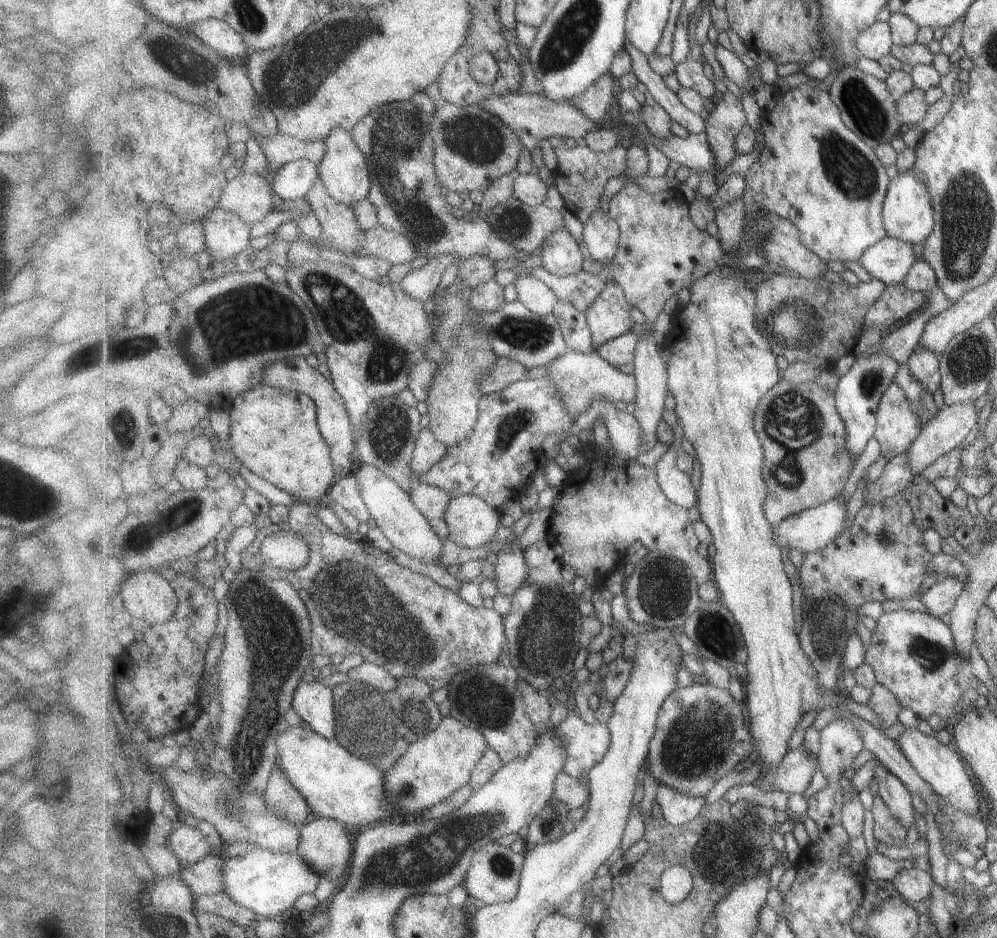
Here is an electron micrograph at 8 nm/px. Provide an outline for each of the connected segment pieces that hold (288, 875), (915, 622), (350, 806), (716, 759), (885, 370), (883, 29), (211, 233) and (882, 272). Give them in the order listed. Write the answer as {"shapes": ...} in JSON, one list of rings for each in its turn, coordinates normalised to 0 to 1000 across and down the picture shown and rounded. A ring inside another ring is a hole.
{"shapes":[[[[254,905],[250,906],[244,913],[229,914],[227,910],[224,912],[226,916],[225,921],[225,941],[226,951],[242,966],[255,970],[261,979],[272,979],[278,978],[278,974],[284,974],[288,972],[290,968],[296,966],[296,962],[301,955],[308,952],[316,951],[316,947],[322,942],[322,932],[317,931],[308,921],[308,918],[296,909],[283,909],[274,908],[268,905]]],[[[898,649],[886,655],[880,662],[879,671],[874,674],[867,707],[878,714],[880,728],[892,732],[906,755],[913,755],[924,768],[942,762],[956,770],[956,765],[961,764],[958,759],[960,759],[960,753],[964,752],[966,738],[972,733],[978,736],[984,729],[984,725],[976,719],[972,705],[965,703],[965,699],[960,696],[954,668],[929,652]]],[[[305,772],[290,775],[278,787],[278,818],[309,853],[316,871],[345,876],[361,886],[391,870],[392,857],[387,850],[386,823],[378,814],[356,806],[339,789],[326,787]]],[[[715,728],[683,732],[663,754],[648,818],[661,836],[678,840],[692,850],[706,850],[731,823],[758,800],[745,757],[727,735]]],[[[866,377],[859,382],[856,390],[837,410],[840,439],[849,450],[851,461],[851,479],[858,489],[862,489],[877,466],[880,456],[880,436],[888,417],[899,403],[903,388],[894,381],[887,378]]],[[[880,22],[876,25],[859,43],[859,50],[863,55],[863,60],[878,65],[888,62],[892,57],[894,58],[897,48],[895,30],[891,22]]],[[[222,221],[212,223],[205,235],[206,268],[223,278],[252,262],[252,240],[238,227]]],[[[890,251],[885,257],[872,263],[861,279],[874,296],[885,299],[889,304],[901,304],[907,301],[915,284],[920,279],[920,275],[918,275],[916,259]]]]}

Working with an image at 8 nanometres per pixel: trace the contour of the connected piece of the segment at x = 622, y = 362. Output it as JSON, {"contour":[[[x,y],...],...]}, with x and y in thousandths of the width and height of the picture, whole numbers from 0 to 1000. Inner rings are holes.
{"contour":[[[631,353],[610,366],[604,367],[597,375],[627,399],[633,399],[636,397],[637,372],[641,361],[642,358],[639,355]]]}

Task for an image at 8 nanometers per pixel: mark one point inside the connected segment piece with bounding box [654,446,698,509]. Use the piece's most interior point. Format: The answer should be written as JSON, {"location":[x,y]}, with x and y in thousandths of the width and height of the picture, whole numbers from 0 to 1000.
{"location":[678,516]}

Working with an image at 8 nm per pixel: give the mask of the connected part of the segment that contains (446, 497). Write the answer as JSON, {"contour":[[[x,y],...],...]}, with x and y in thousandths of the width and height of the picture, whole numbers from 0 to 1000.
{"contour":[[[421,515],[411,526],[417,541],[427,550],[441,575],[446,578],[451,571],[451,565],[446,554],[446,545],[453,529],[436,517]]]}

